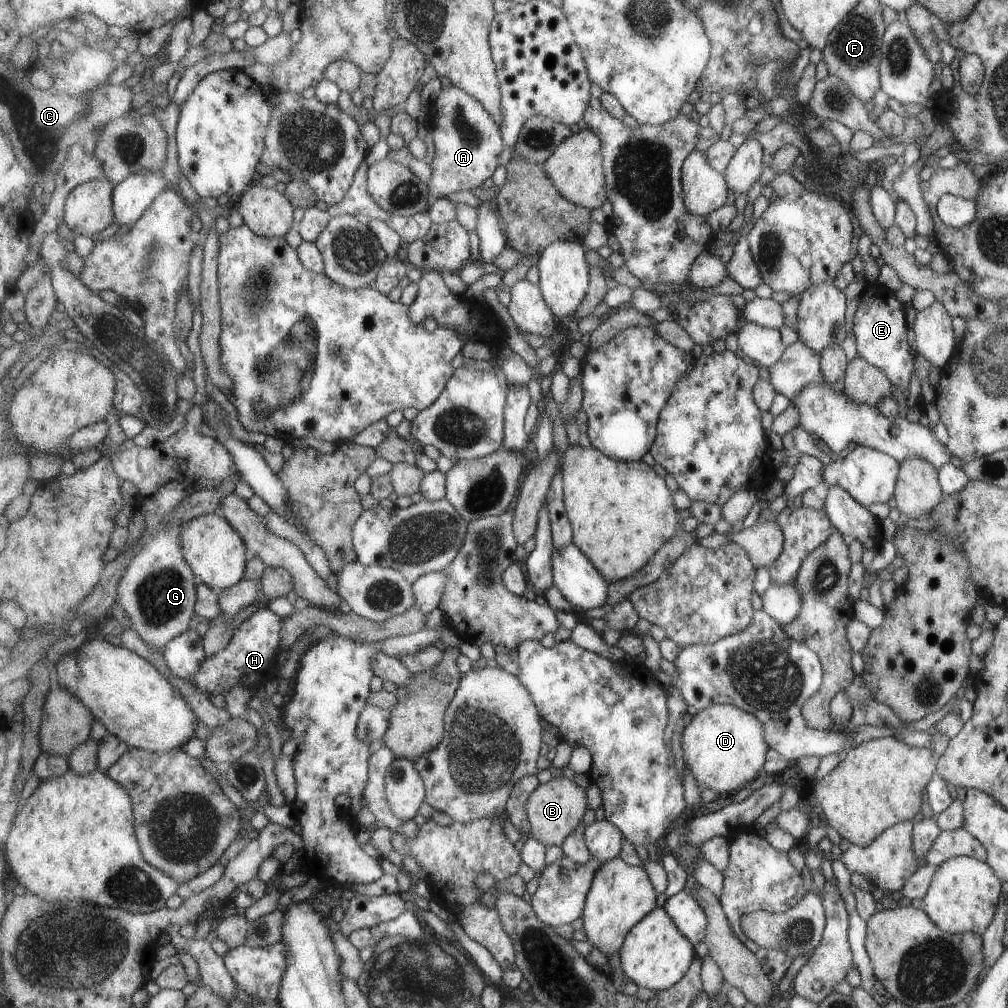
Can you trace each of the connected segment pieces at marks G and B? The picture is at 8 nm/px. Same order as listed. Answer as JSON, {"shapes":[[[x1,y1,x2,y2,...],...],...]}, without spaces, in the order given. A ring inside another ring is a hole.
{"shapes":[[[194,405,187,412,186,424,173,433,163,443,150,447,134,447,110,453,101,448,102,456,107,455,114,464,117,474,132,482,145,497,141,507,144,516,144,547,131,561,121,584,117,604,129,616,133,628,147,644,160,650,175,637,182,635,196,614,199,578,192,565,185,558,180,541,184,523,175,526,169,518,188,495,185,490,195,485,201,476,209,479,229,479,239,475,232,452,219,439,201,434,199,426,203,424,200,406]],[[564,776,541,784,528,800,528,815,532,824,529,837,541,841,545,846,561,847,565,839,580,825,585,812,590,808,586,789]]]}

